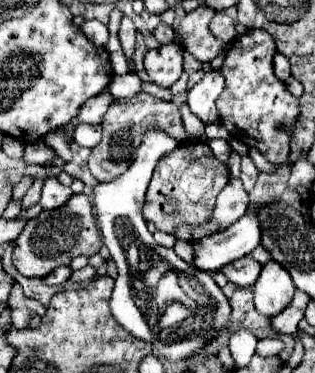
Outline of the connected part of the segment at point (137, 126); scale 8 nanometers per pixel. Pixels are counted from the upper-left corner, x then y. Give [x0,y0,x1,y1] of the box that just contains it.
[88,92,186,182]

